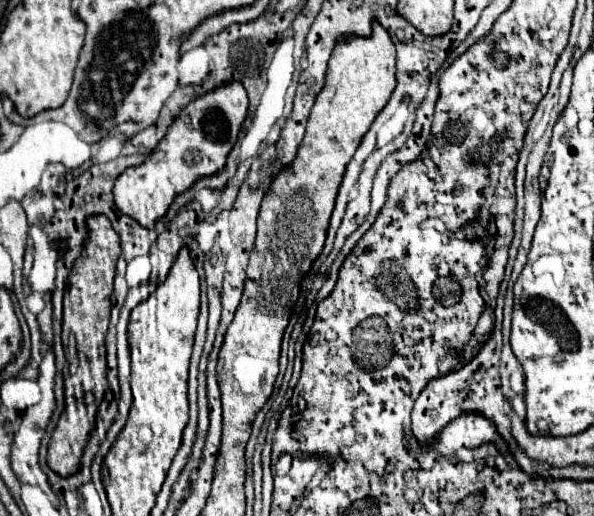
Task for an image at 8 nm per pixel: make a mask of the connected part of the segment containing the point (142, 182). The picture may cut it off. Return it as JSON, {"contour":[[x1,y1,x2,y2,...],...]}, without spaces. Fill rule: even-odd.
{"contour":[[241,81,223,83,185,105,157,145,157,151,163,151,163,159,147,157,141,165,127,167,115,179,113,201,117,209,151,229,153,223,167,213,177,193,189,189,195,179,223,169,225,157,229,155,241,131,247,107,249,101]]}

